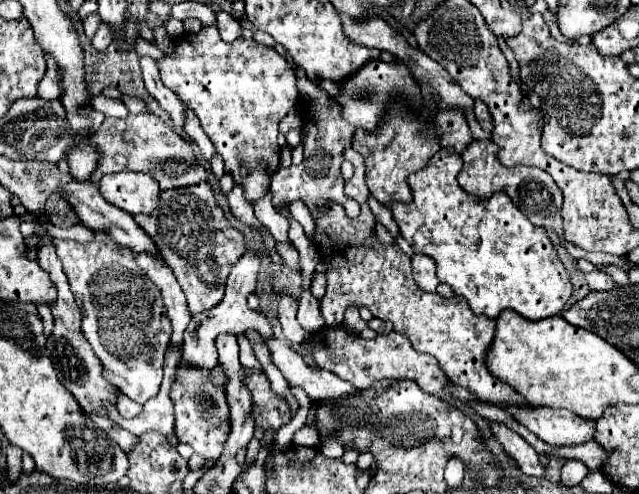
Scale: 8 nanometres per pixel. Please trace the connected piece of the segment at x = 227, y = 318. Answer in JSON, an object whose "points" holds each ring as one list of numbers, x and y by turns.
{"points":[[256,250,244,252,244,256,238,260,238,264,232,268,232,272,228,276,226,294,224,294,222,302,216,304,210,310,204,310,204,312,192,316,190,326,184,332,184,344,182,344,182,362,186,366,198,366,198,368,212,370,218,364,218,354,216,354,216,348,214,348,214,340,222,332,240,334,240,332,246,332,246,330,258,330,262,336,274,336,272,326,266,320,266,316,262,316,260,312,250,310,248,304,246,304,248,294,254,292,254,288,256,288,258,268,260,268,260,256,258,256,258,252]]}

